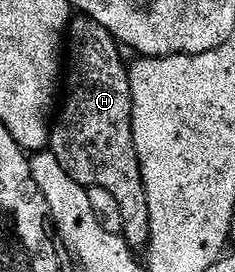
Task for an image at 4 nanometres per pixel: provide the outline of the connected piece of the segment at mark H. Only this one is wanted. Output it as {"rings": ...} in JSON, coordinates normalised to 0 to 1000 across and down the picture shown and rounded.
{"rings":[[[328,63],[298,81],[285,118],[285,290],[294,276],[294,353],[277,364],[277,382],[260,393],[260,426],[238,426],[234,449],[221,456],[209,489],[209,540],[234,563],[234,577],[251,577],[251,607],[268,607],[285,621],[285,636],[319,669],[374,680],[379,688],[417,688],[421,695],[455,695],[455,710],[472,710],[472,724],[489,724],[489,739],[506,739],[506,768],[523,779],[523,842],[515,860],[532,868],[532,882],[549,890],[553,908],[570,915],[617,915],[634,904],[634,772],[626,768],[626,710],[609,680],[609,651],[600,647],[600,610],[591,607],[591,577],[574,563],[574,518],[566,515],[566,360],[557,357],[557,313],[549,309],[549,246],[540,232],[515,221],[519,176],[506,169],[481,125],[455,107],[438,107],[438,92],[421,92],[396,70]]]}

